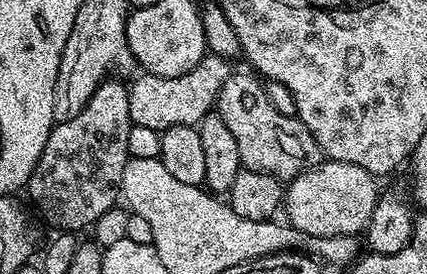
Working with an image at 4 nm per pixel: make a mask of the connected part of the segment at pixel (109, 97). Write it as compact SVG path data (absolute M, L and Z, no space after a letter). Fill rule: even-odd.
M110 77L102 81L93 92L85 107L72 119L57 122L50 130L48 142L44 145L40 159L26 184L32 201L31 204L42 213L43 217L57 230L76 233L76 230L89 228L100 215L115 206L121 186L124 167L129 161L128 131L130 130L131 112L128 108L128 90L125 82L120 83Z

